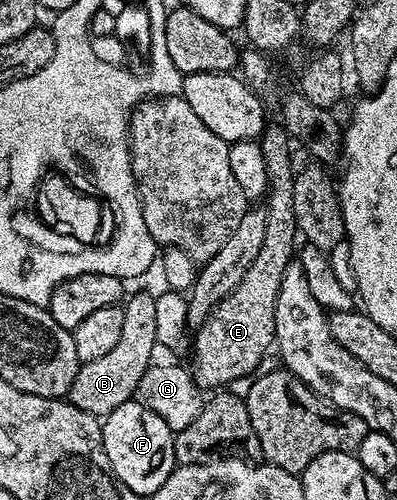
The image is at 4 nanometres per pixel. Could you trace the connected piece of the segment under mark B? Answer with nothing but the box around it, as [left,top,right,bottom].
[67,293,158,419]

